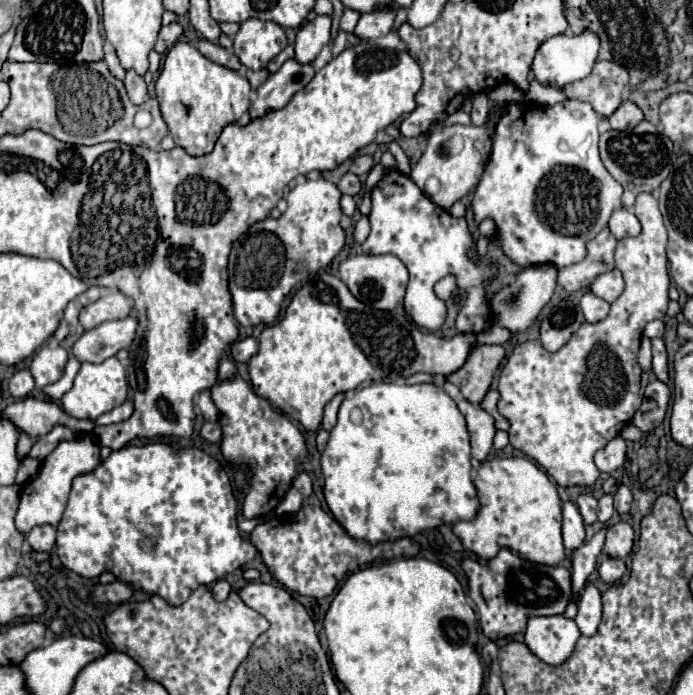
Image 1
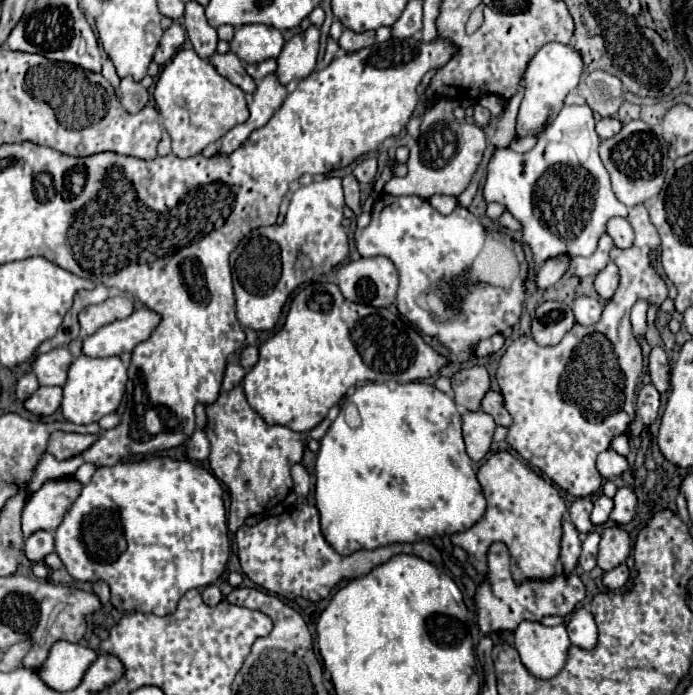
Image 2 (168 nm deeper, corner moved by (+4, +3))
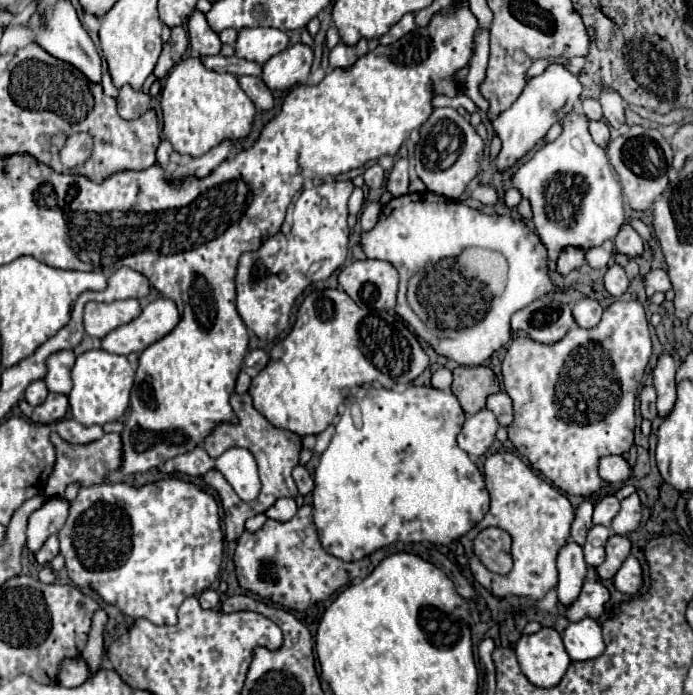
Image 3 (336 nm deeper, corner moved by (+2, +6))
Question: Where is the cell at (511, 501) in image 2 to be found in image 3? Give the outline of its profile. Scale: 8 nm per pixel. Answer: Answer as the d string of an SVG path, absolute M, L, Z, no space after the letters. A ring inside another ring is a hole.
M500 451L490 455L484 463L484 479L486 479L486 489L490 493L490 511L474 529L470 529L460 539L470 559L470 571L482 587L486 587L498 597L516 595L516 597L542 599L558 583L556 555L570 537L570 523L574 519L574 509L570 501L554 485L534 475L534 471L514 453ZM486 527L500 527L510 533L512 573L494 575L480 563L480 559L476 559L472 541Z

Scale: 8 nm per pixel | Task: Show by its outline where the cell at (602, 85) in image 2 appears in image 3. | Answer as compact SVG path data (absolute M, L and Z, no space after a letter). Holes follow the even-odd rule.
M604 87L598 95L598 101L604 111L604 119L610 127L620 129L624 125L624 99L612 87Z

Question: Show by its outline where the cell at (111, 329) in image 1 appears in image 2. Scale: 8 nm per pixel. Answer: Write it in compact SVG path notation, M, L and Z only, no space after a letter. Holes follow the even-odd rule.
M142 306L124 320L102 326L96 334L84 340L82 352L92 358L120 356L122 352L132 352L136 344L148 340L152 330L160 324L160 314Z

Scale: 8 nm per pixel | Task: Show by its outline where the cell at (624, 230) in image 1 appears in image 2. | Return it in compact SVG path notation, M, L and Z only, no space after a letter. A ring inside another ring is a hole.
M612 218L608 222L608 234L616 248L630 248L634 244L634 230L626 218Z

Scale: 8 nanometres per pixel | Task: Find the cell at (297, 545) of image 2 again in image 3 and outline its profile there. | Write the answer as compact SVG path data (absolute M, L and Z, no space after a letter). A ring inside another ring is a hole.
M302 505L290 521L282 523L276 519L268 519L256 533L244 531L236 545L234 565L240 587L248 589L264 601L278 603L292 611L304 611L314 603L326 601L340 587L352 583L354 579L364 579L366 575L370 575L370 571L384 559L384 555L386 549L378 549L372 555L350 563L328 555L318 539L312 521L312 507Z

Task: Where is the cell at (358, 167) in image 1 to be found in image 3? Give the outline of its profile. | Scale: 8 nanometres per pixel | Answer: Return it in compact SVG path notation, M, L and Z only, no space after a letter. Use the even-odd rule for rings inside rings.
M374 163L372 167L368 167L366 171L364 171L364 181L366 181L366 185L370 187L370 189L378 189L378 187L382 187L382 183L384 183L384 179L386 179L386 173L384 173L384 169L378 165L378 163Z

